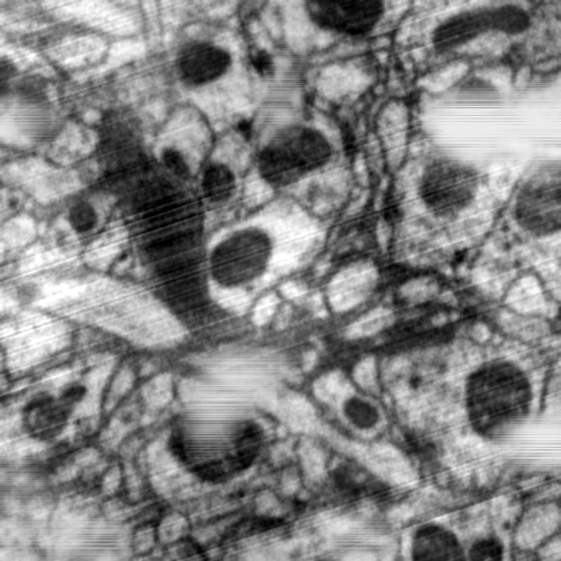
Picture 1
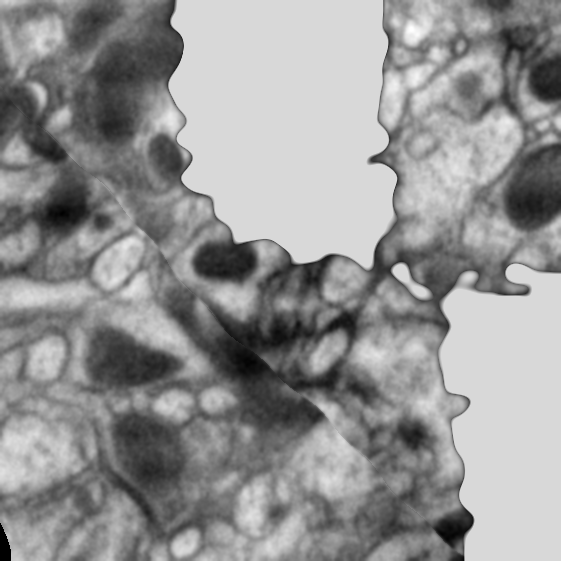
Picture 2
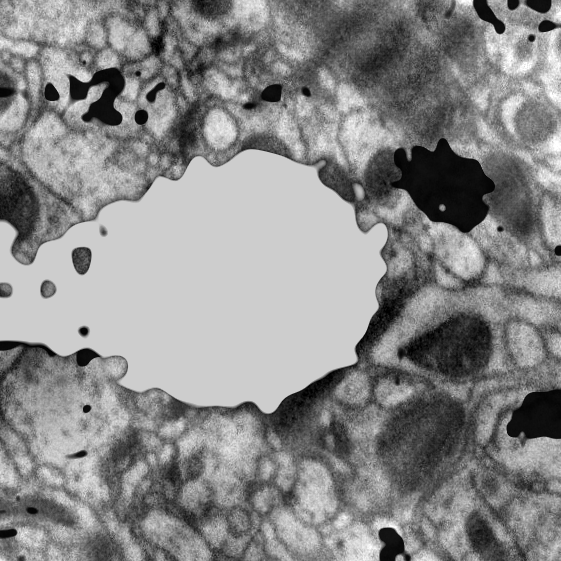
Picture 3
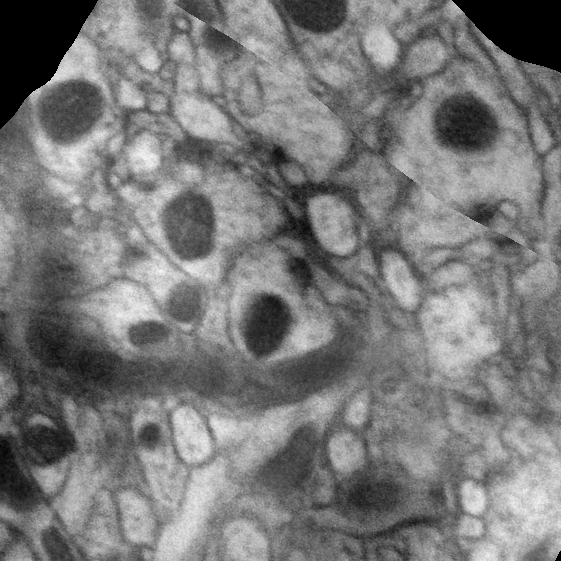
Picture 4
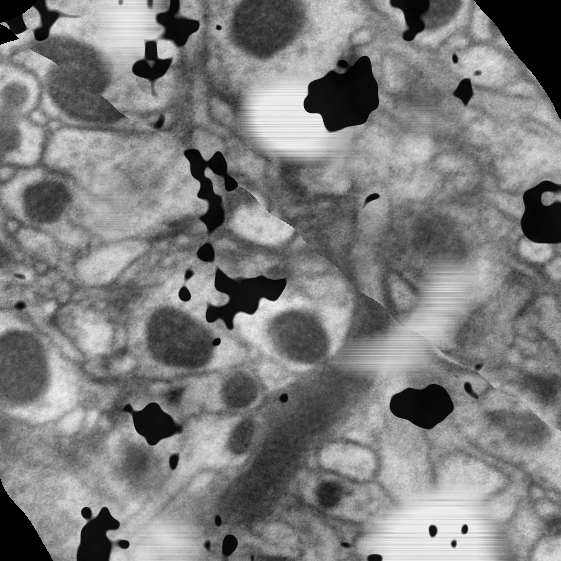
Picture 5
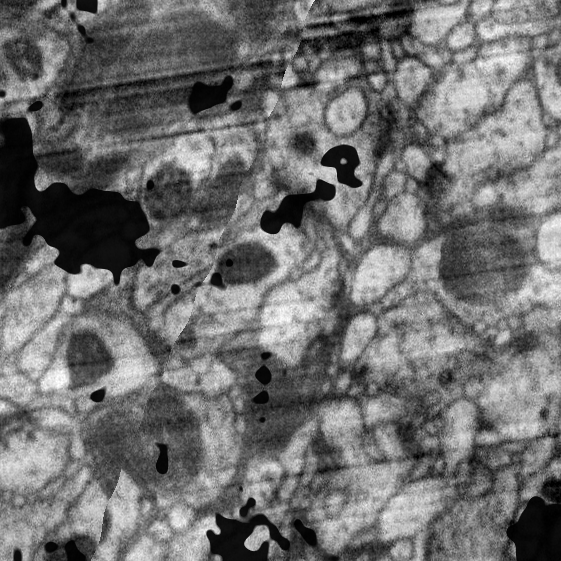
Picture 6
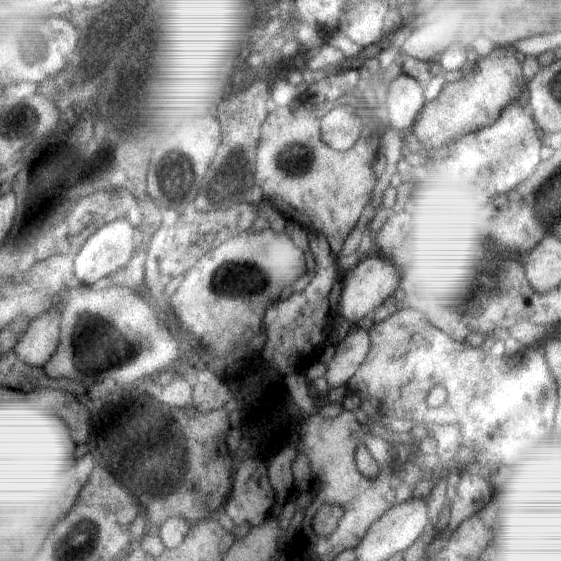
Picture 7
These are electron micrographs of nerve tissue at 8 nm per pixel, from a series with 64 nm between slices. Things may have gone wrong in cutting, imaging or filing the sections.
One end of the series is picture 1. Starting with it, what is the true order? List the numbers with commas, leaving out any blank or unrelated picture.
1, 5, 4, 2, 3, 7, 6

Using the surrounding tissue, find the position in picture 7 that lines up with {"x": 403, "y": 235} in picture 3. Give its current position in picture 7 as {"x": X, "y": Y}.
{"x": 157, "y": 235}

